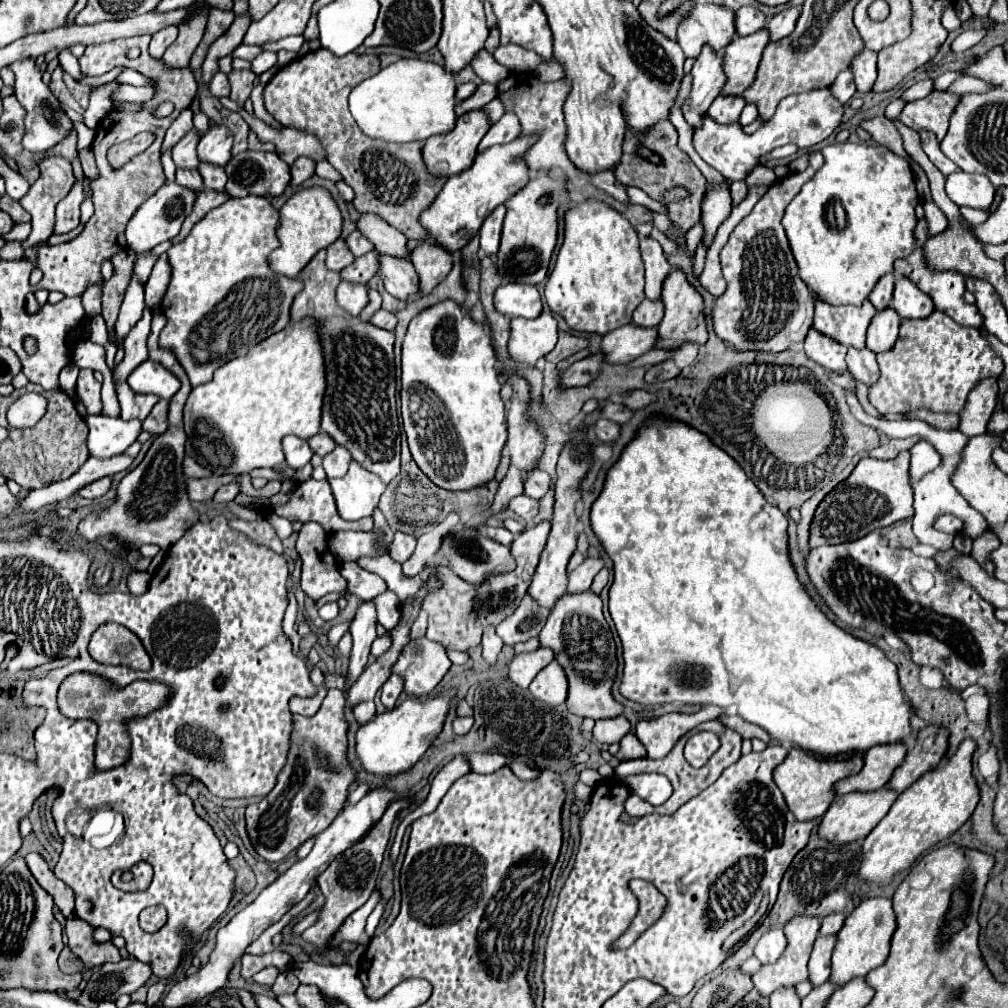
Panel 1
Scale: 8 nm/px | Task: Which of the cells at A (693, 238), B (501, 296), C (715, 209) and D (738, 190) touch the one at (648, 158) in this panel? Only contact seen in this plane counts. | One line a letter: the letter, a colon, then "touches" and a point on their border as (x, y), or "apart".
A: touches (692, 226)
B: apart
C: touches (701, 200)
D: apart

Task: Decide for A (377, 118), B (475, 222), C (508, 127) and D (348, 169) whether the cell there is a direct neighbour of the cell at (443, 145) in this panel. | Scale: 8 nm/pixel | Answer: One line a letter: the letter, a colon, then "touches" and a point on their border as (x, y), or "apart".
A: touches (444, 133)
B: touches (466, 169)
C: touches (483, 137)
D: touches (427, 166)

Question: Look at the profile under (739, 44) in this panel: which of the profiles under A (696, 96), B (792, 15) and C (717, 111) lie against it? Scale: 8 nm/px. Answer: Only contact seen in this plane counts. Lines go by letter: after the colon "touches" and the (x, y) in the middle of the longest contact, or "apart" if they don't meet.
A: touches (724, 72)
B: touches (768, 33)
C: touches (729, 95)

